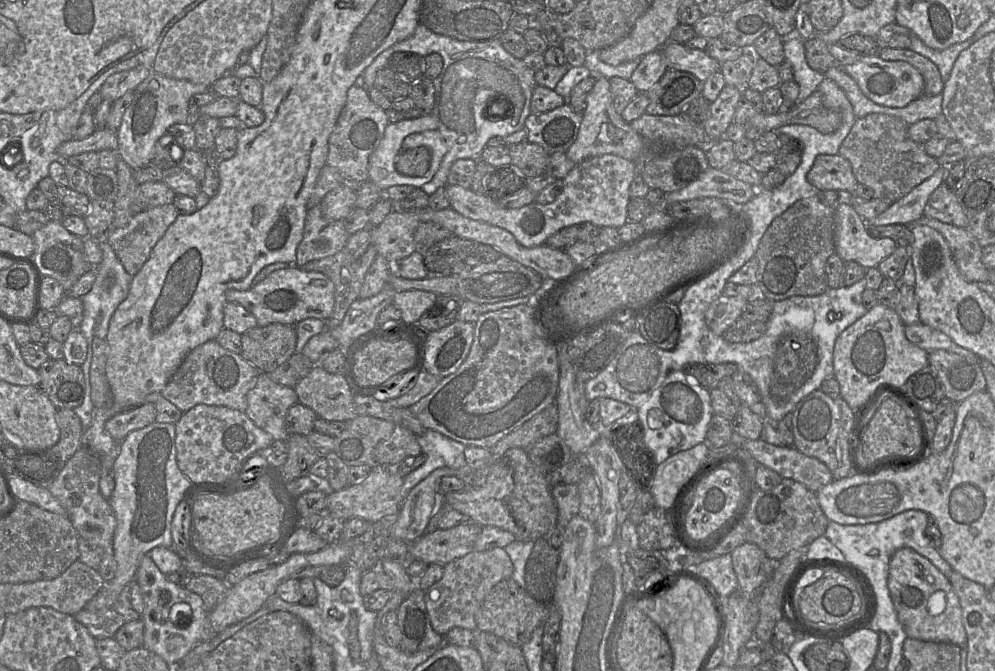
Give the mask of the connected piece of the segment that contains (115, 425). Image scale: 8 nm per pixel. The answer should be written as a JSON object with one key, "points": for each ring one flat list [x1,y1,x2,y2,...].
{"points":[[143,403,111,417,106,421,105,429,116,442,120,443,130,432,156,422,156,415,154,404]]}

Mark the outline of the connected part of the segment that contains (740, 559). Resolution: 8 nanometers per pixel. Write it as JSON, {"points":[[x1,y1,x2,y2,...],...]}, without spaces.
{"points":[[745,542,732,552,732,565,741,594,755,595,771,577,777,561,769,558,757,545]]}

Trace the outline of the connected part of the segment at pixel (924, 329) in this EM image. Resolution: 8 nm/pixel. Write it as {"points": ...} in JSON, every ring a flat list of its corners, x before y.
{"points":[[921,322,912,325,905,325,904,332,906,338,912,344,925,350,926,352,943,349,959,354,968,360,978,360,979,363,979,357,973,352,957,345,945,333,931,328,930,326,927,326]]}

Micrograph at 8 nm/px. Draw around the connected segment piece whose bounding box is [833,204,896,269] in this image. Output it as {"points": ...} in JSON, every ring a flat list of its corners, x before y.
{"points":[[839,204,833,218,835,253,845,262,857,262,866,269,877,267,896,249,895,242,890,238,871,237,866,231,866,222,850,204]]}

